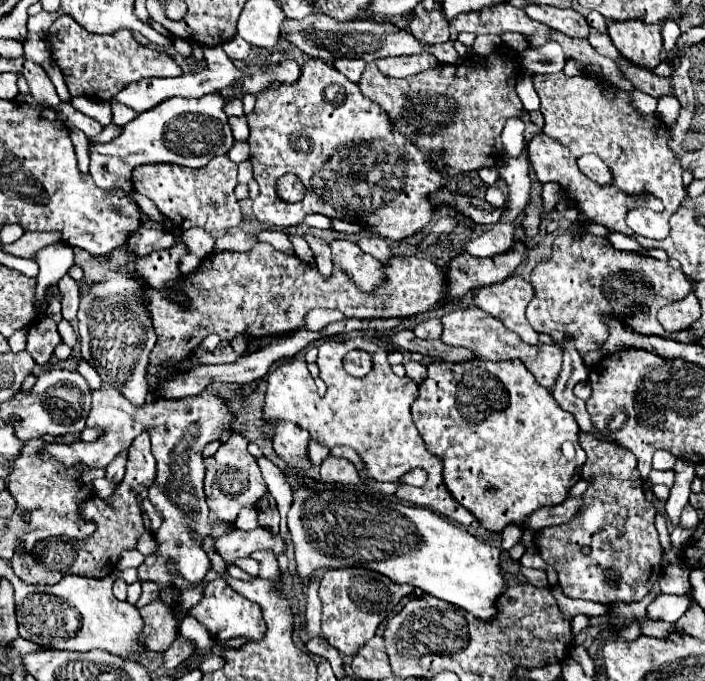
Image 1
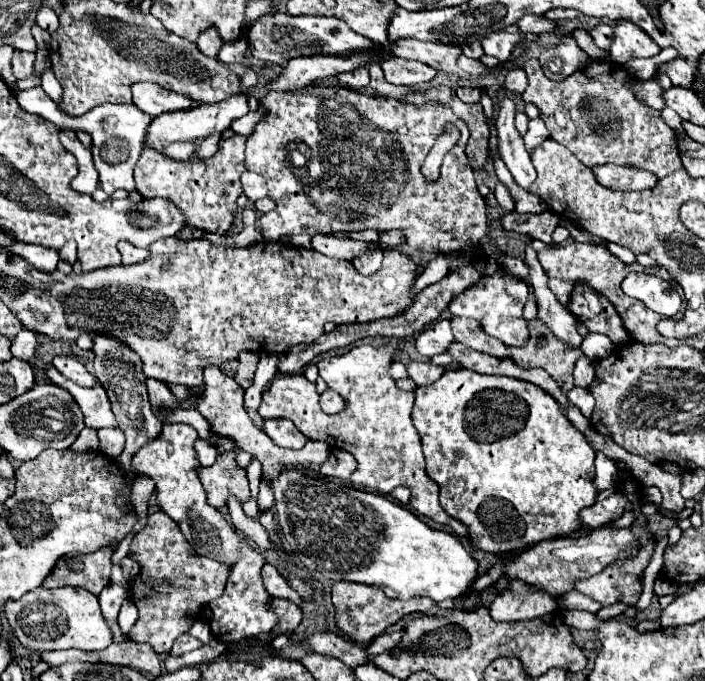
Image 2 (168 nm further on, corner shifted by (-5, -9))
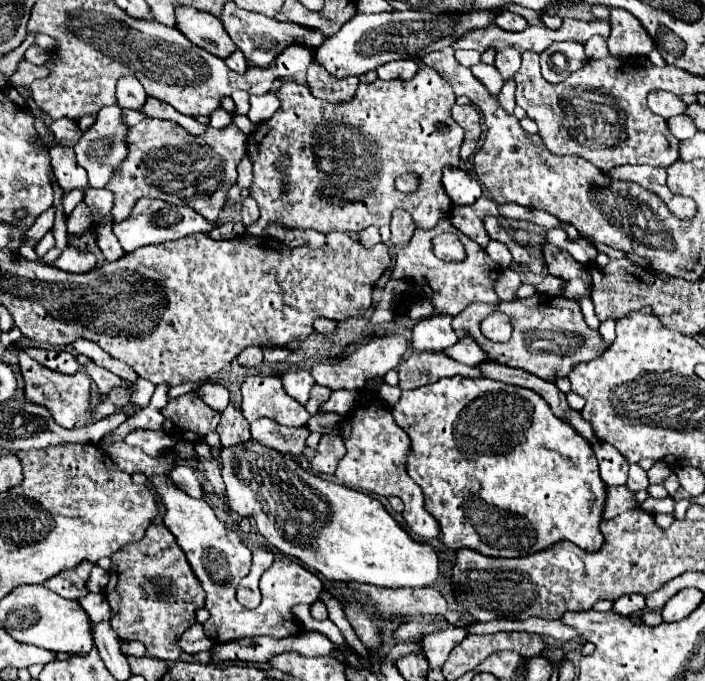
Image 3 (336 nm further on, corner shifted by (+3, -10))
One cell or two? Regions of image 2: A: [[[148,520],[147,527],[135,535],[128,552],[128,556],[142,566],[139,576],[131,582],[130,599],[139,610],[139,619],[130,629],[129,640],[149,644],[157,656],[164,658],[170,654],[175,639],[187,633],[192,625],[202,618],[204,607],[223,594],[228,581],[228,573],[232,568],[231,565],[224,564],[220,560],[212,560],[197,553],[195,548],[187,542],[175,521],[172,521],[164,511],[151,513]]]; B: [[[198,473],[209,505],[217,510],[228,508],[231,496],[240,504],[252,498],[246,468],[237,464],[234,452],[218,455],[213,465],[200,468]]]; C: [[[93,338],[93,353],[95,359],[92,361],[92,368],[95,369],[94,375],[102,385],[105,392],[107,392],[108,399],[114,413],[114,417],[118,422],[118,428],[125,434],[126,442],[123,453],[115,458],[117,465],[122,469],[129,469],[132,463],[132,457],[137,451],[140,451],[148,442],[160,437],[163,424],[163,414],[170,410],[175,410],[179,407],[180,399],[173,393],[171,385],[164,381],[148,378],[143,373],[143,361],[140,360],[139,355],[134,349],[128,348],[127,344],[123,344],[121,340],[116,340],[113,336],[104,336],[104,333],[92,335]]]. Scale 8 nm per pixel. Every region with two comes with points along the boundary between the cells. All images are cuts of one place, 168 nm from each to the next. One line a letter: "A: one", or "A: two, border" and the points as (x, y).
A: one
B: one
C: two, border (148, 378), (145, 384), (150, 409), (162, 423)

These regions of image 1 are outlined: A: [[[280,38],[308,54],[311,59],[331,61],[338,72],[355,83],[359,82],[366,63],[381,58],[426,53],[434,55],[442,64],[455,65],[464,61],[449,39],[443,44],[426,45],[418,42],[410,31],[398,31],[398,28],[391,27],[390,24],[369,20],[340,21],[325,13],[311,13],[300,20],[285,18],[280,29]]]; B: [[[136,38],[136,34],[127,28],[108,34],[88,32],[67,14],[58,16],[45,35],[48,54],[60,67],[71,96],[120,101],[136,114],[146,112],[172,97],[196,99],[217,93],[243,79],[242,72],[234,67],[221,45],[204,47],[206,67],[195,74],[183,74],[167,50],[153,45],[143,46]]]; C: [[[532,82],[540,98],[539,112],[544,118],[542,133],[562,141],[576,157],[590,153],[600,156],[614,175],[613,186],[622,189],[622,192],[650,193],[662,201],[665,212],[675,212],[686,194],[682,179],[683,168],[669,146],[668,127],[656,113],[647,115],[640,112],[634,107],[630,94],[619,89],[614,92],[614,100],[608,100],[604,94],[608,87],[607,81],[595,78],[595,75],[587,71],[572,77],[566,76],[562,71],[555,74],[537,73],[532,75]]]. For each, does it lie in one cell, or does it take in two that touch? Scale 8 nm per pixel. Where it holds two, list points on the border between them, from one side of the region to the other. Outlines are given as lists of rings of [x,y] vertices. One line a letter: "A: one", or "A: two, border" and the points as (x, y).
A: two, border (330, 60), (333, 58), (357, 57), (367, 62)
B: two, border (183, 75), (154, 76), (152, 78), (137, 79), (128, 83), (114, 99)
C: one

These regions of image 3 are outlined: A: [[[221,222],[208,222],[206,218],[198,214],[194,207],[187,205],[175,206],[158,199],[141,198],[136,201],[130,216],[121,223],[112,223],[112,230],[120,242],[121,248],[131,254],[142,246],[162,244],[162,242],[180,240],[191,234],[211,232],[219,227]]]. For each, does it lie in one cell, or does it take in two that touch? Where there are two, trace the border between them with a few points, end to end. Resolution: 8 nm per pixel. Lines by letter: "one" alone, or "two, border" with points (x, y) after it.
A: one

